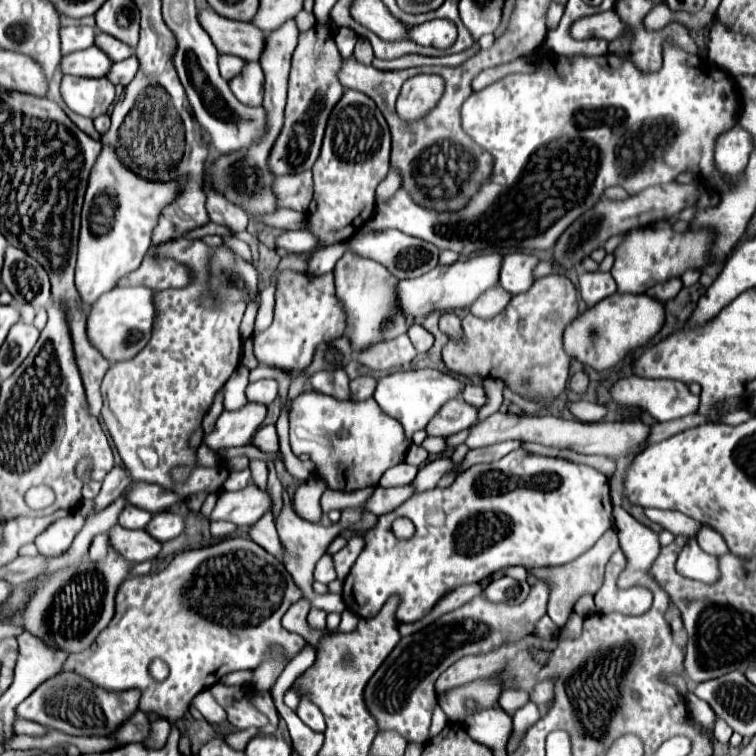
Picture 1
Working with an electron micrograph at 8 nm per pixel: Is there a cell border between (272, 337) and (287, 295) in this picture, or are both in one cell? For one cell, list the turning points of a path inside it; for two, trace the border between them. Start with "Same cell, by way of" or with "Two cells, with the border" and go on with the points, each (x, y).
Same cell, by way of (289, 309)

